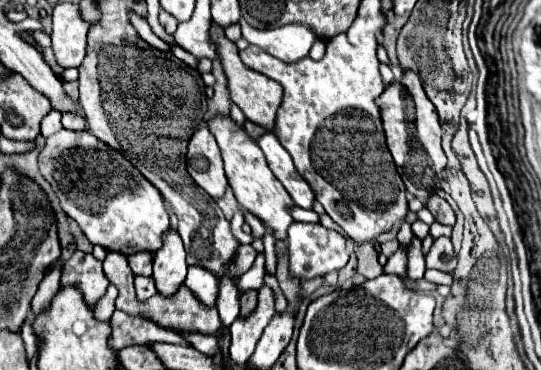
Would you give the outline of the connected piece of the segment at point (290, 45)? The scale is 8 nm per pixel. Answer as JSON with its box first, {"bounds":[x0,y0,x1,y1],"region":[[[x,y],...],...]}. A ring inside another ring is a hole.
{"bounds":[239,17,317,63],"region":[[[242,17],[239,21],[242,36],[267,51],[273,57],[279,57],[285,63],[295,63],[309,55],[311,45],[317,35],[307,27],[307,23],[289,23],[277,29],[253,29]]]}

